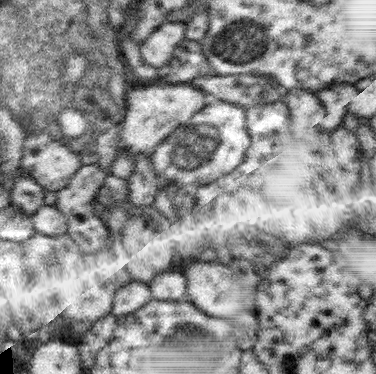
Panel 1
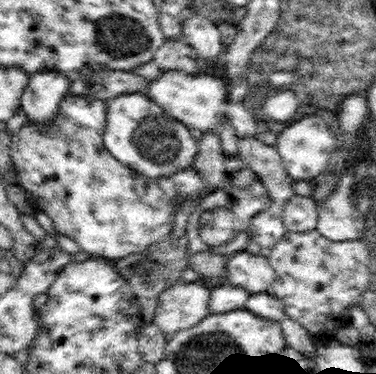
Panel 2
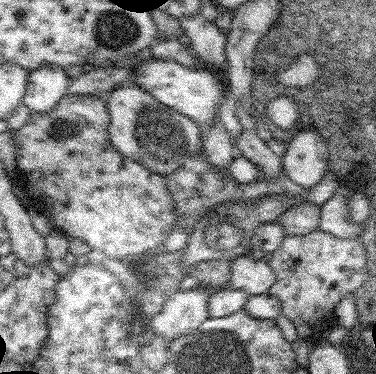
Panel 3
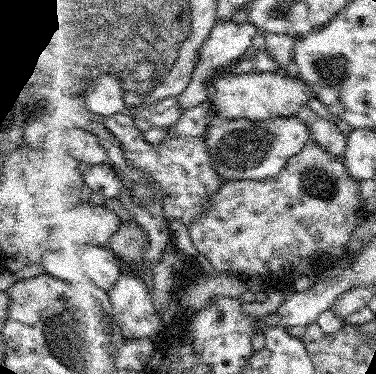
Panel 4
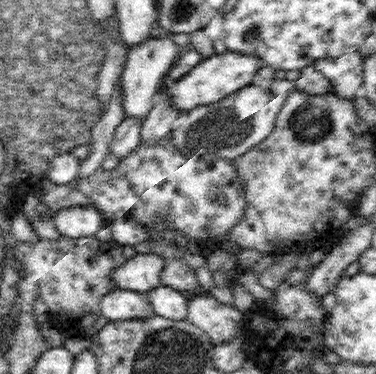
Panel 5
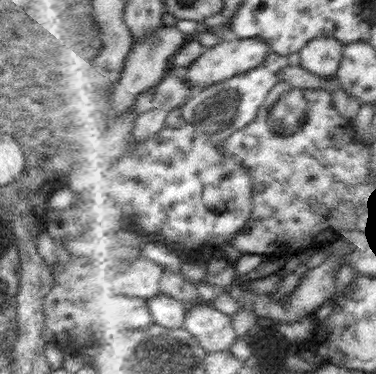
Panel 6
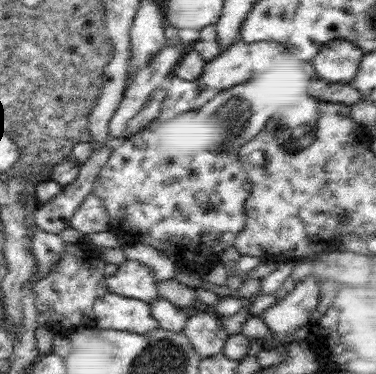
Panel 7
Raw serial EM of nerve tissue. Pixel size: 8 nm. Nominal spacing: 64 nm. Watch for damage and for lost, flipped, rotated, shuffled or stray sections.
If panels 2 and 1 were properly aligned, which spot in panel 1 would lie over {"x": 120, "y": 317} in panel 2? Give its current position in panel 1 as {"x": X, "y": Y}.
{"x": 275, "y": 304}

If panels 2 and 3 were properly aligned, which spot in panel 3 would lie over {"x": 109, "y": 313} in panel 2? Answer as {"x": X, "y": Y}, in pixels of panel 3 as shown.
{"x": 110, "y": 316}

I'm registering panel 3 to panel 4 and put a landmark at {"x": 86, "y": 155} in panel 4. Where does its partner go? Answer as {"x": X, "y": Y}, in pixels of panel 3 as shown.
{"x": 289, "y": 227}

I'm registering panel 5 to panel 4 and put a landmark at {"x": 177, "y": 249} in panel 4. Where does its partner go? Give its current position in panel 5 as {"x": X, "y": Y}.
{"x": 223, "y": 253}

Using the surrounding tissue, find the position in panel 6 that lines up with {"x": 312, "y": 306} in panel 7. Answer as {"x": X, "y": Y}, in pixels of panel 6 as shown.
{"x": 320, "y": 303}

